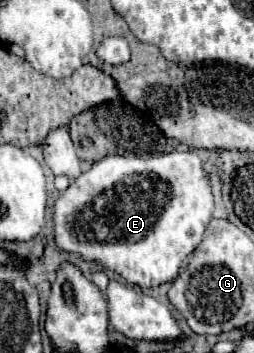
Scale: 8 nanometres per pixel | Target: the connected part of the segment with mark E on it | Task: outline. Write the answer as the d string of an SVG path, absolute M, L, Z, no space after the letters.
M173 151L151 157L105 157L73 179L67 191L55 201L55 245L59 251L71 253L81 261L99 263L103 269L115 271L125 281L139 285L141 289L159 287L163 283L171 283L179 275L183 261L201 243L211 221L211 211L213 195L201 167L201 159L195 153Z

